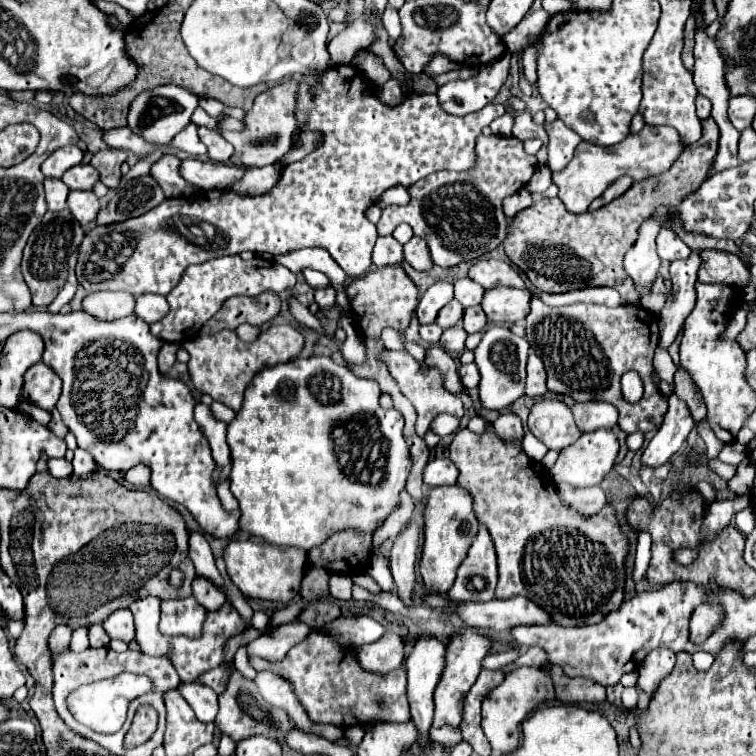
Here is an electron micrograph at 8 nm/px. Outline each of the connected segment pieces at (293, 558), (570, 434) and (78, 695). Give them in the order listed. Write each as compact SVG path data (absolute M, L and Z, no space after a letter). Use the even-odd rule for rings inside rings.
M231 540L229 546L225 548L223 558L231 580L247 598L287 604L299 592L301 580L307 572L307 552L299 548L279 548L251 540Z
M555 398L535 402L529 414L529 430L549 450L563 450L581 438L569 406Z
M119 674L115 678L109 680L101 680L89 686L81 686L79 690L75 690L69 698L67 698L67 706L73 712L73 716L89 726L95 732L101 734L111 734L121 730L125 718L127 718L127 706L133 698L139 698L141 694L151 690L151 680L147 676L139 676L139 674Z

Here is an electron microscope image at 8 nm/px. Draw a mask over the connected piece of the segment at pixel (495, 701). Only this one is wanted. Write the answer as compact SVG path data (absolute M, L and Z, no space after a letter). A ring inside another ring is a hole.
M521 666L517 670L513 670L511 674L507 674L507 678L503 680L501 686L497 686L495 690L491 690L485 700L483 700L483 720L481 720L481 728L487 736L487 740L491 742L493 750L499 750L503 754L513 752L519 746L521 740L521 722L523 718L541 702L545 700L553 700L555 698L555 690L553 690L553 682L551 678L535 666Z

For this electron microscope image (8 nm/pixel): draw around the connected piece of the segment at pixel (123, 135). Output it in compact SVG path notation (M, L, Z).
M113 128L105 132L105 142L113 148L125 148L125 150L133 150L137 154L151 154L157 146L145 142L141 136L133 134L129 128Z

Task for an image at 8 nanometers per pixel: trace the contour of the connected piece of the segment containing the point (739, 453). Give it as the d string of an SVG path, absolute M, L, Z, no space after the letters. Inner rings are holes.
M731 442L731 444L725 446L723 452L719 454L719 460L721 460L721 462L735 464L735 466L741 464L745 458L747 458L747 450L745 450L745 446L739 444L739 442Z

